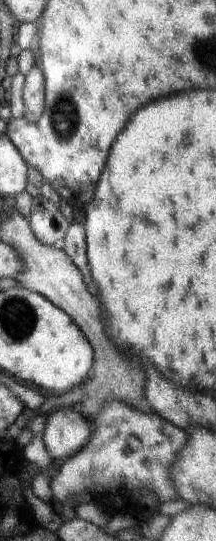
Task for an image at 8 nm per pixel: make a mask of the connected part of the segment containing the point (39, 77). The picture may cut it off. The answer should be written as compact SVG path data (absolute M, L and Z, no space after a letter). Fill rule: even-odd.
M33 65L26 74L22 95L26 108L22 123L37 122L45 109L45 78L38 65Z

